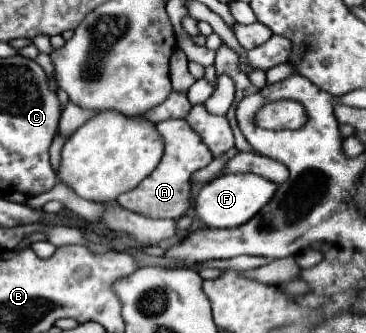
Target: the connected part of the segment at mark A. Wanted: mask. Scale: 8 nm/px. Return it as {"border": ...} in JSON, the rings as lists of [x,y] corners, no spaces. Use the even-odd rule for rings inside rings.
{"border":[[[167,119],[157,123],[157,131],[165,139],[165,155],[149,177],[117,199],[119,203],[125,203],[125,209],[151,219],[179,219],[191,209],[191,175],[209,165],[213,155],[207,145],[203,145],[201,137],[185,123],[187,121],[183,119]]]}

